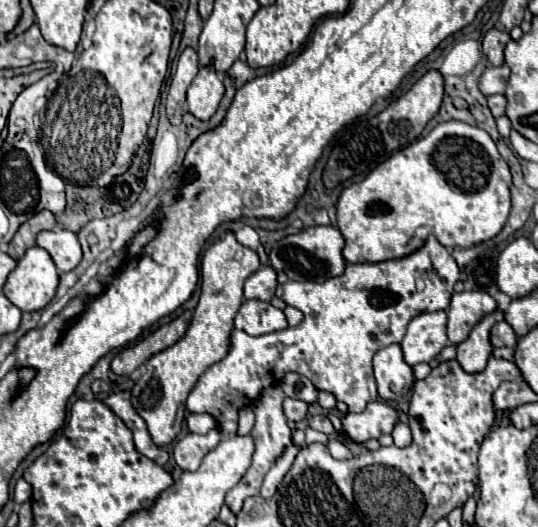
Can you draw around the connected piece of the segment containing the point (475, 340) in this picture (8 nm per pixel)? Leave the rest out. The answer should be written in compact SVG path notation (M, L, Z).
M497 310L489 316L485 316L469 334L469 338L461 344L457 344L457 362L467 374L475 374L485 370L485 364L491 356L491 342L489 342L489 330L491 326L503 318L503 312Z

